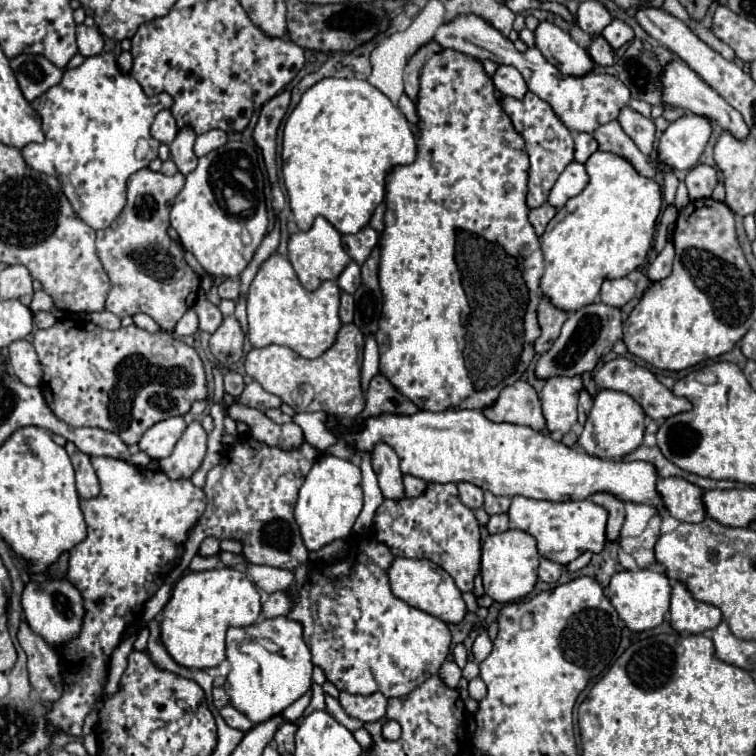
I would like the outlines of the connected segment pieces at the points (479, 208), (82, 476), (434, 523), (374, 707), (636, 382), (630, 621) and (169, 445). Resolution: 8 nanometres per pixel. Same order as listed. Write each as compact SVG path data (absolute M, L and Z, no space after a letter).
M444 49L442 53L434 55L420 73L420 95L418 95L418 115L420 115L420 133L418 133L418 157L412 165L404 165L394 169L386 179L386 215L384 223L386 229L380 239L380 287L384 295L380 327L376 333L378 349L380 349L380 373L402 393L408 397L418 409L424 411L448 411L448 409L476 409L482 411L490 407L502 387L512 385L518 381L524 371L528 369L530 361L534 359L534 341L540 337L540 325L536 319L538 301L542 297L540 277L544 273L542 249L534 227L528 221L526 209L526 171L528 161L526 153L522 153L522 137L514 133L510 119L502 113L498 105L498 97L494 93L494 85L490 75L484 73L482 63L478 59L466 57L464 53Z
M68 443L66 447L66 453L74 465L74 471L76 471L76 489L78 489L78 495L80 497L96 497L100 493L100 487L98 487L98 477L96 477L96 471L90 463L90 457L82 451L78 451L74 447L74 443Z
M430 483L426 493L416 499L384 499L372 529L376 539L386 543L396 557L434 561L450 573L462 593L474 589L474 577L480 573L480 527L474 511L462 505L454 483Z
M342 691L340 705L350 717L360 719L364 723L372 723L372 721L380 721L386 717L388 699L382 693L362 697L362 695L350 695L350 693Z
M616 357L608 363L604 363L596 375L594 375L594 381L598 383L598 387L604 387L604 389L614 389L614 391L622 391L622 393L628 393L636 403L644 405L644 413L648 417L652 417L654 421L664 421L672 415L678 415L678 413L684 413L684 411L690 411L692 409L692 403L686 399L686 397L676 397L668 387L664 387L656 375L652 371L648 371L646 367L640 367L636 365L634 361L626 359L626 357Z
M650 569L620 571L612 577L608 585L608 597L614 609L632 631L646 631L646 629L658 627L670 609L670 593L672 593L672 587L668 577Z
M168 417L164 421L158 421L156 425L152 425L140 439L140 449L150 455L152 459L162 459L168 457L176 445L176 441L180 439L180 435L186 429L186 421L184 417Z

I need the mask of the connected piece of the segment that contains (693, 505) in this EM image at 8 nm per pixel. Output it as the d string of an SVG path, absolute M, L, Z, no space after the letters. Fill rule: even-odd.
M668 477L658 479L656 491L662 497L666 511L684 523L698 523L706 517L702 505L702 489L688 483L682 477Z

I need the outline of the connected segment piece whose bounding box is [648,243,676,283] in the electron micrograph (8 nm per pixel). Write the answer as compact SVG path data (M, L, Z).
M668 243L664 247L664 251L654 259L654 263L650 265L648 269L648 279L650 283L656 283L656 281L662 281L666 279L670 273L672 273L672 261L674 261L674 245Z

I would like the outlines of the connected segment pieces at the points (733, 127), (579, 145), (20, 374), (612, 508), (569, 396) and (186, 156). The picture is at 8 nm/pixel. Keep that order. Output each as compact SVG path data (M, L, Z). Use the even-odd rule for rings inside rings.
M676 56L660 71L660 83L662 83L662 103L682 107L688 113L710 117L714 123L718 123L722 129L728 129L738 139L748 137L748 129L742 115L732 105L728 105L710 85L706 85L684 61L680 61Z
M578 133L574 143L576 143L574 157L576 157L578 163L586 163L588 157L598 151L598 143L596 143L596 139L590 133Z
M26 339L14 341L8 347L10 353L10 365L14 375L24 383L24 385L40 385L42 381L42 369L40 369L40 361L36 357L36 351L32 347L32 343L28 343Z
M594 493L590 499L598 505L602 505L608 511L606 537L608 539L618 539L620 537L620 527L624 523L624 503L618 497L614 497L612 493Z
M550 377L542 389L542 411L550 433L568 433L576 423L576 405L582 391L582 379L576 377Z
M180 129L178 137L170 145L170 157L182 175L188 175L190 171L196 169L198 157L192 151L194 139L196 139L196 135L192 129Z

